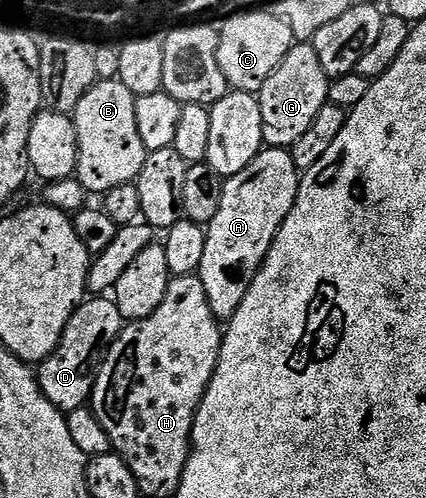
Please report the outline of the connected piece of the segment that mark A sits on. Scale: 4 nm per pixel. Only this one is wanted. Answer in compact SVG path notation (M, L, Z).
M262 147L256 158L239 174L228 177L221 185L219 210L215 210L215 218L205 228L207 247L203 249L200 278L203 290L207 294L207 302L211 302L211 310L217 315L218 321L227 322L239 310L255 274L261 269L261 263L267 258L271 246L275 242L277 232L283 226L287 214L295 206L297 191L301 185L299 169L293 161L292 151L288 148Z

